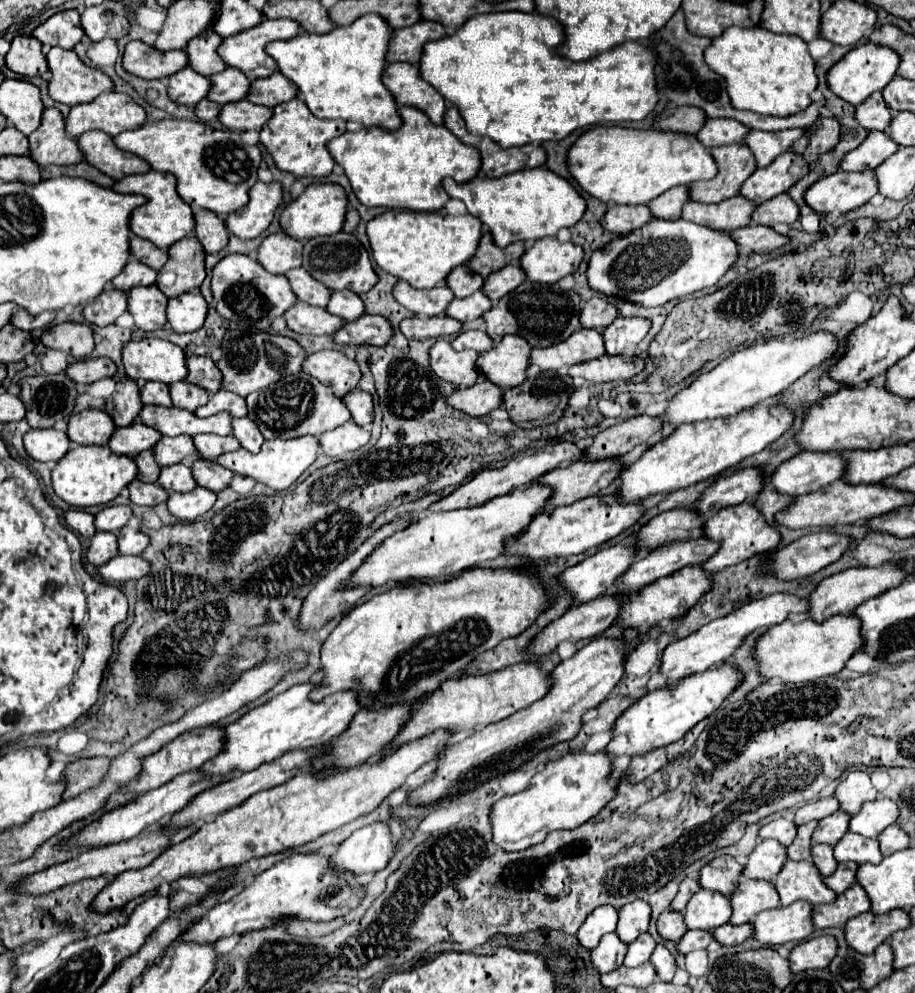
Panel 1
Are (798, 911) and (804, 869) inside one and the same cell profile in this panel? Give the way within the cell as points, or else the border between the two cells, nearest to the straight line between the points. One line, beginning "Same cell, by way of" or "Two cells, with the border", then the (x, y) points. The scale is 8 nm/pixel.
Two cells, with the border (780, 905), (788, 906), (789, 904), (796, 902), (797, 900), (804, 900), (807, 901), (809, 904), (812, 904), (814, 907)

